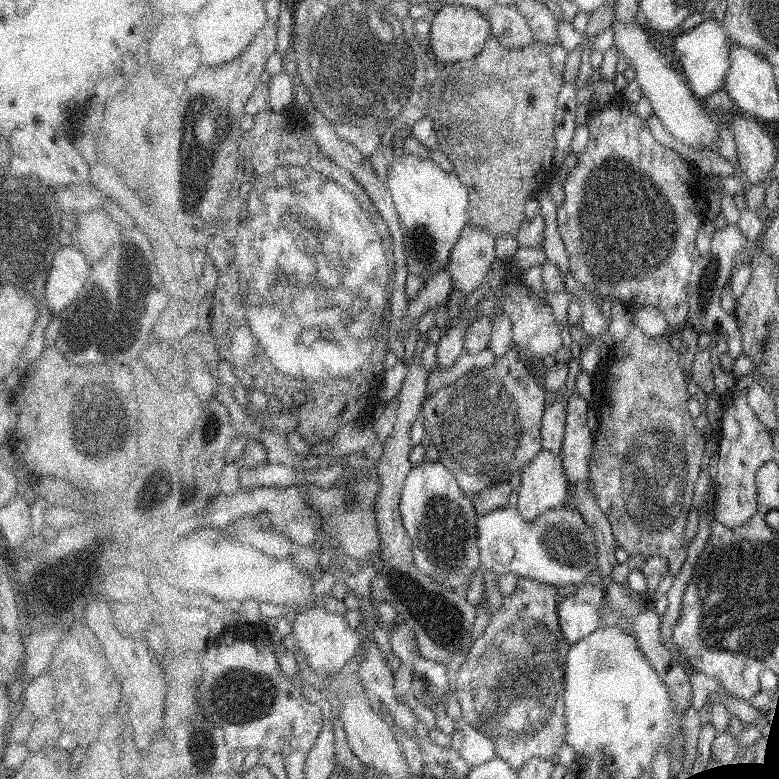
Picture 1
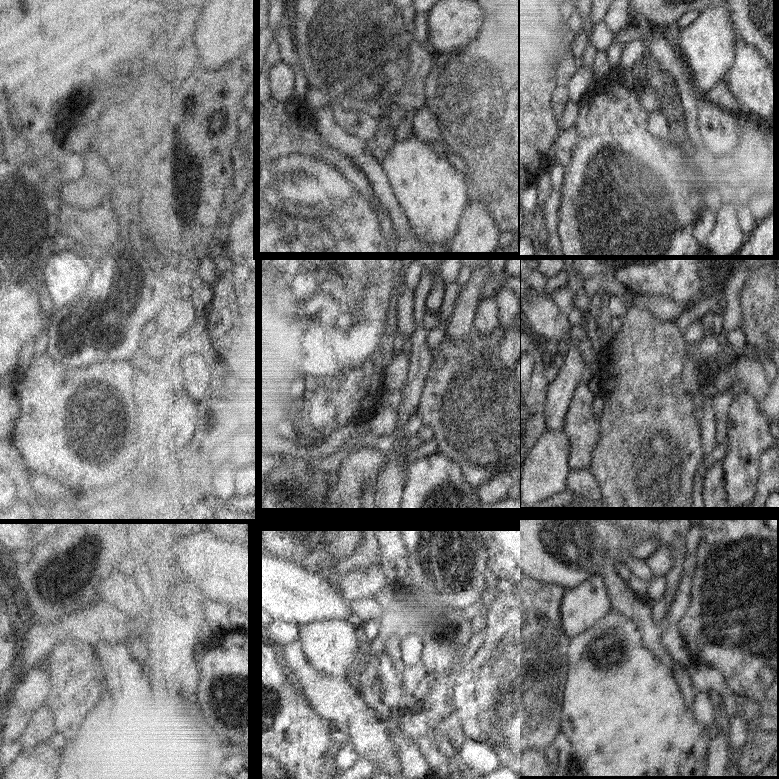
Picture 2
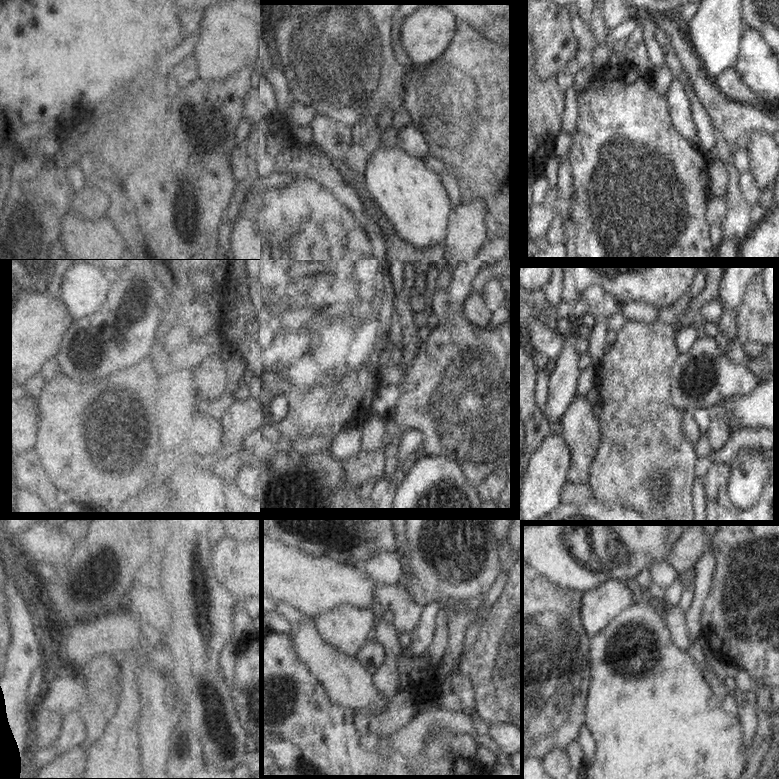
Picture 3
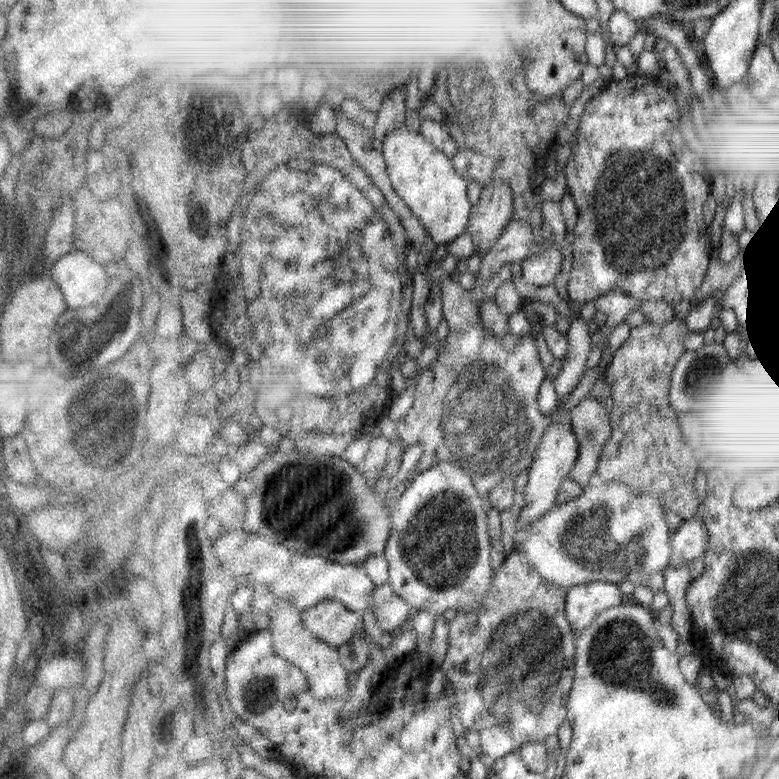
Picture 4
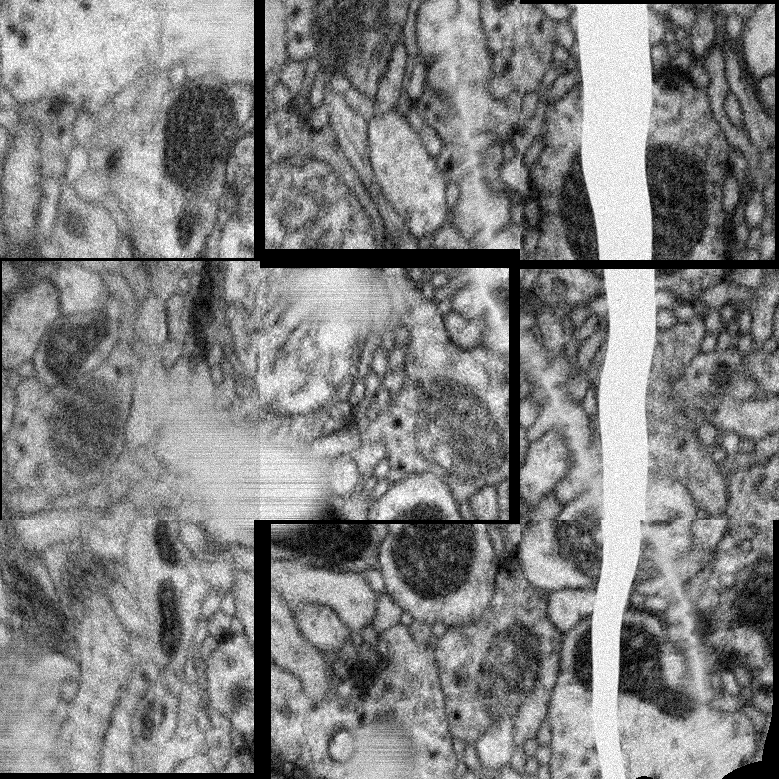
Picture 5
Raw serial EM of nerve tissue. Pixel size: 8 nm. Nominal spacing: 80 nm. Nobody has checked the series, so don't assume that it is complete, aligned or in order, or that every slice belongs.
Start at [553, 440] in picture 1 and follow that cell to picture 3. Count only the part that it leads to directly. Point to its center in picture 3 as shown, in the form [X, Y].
[564, 382]

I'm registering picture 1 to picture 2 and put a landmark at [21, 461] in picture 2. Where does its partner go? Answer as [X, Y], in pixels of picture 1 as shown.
[26, 462]

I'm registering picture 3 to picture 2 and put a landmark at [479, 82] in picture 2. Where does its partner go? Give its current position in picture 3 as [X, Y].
[457, 93]

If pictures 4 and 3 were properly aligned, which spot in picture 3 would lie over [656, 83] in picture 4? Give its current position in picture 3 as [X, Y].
[651, 70]

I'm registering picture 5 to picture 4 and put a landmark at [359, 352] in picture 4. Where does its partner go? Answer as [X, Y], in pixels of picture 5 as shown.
[317, 366]

